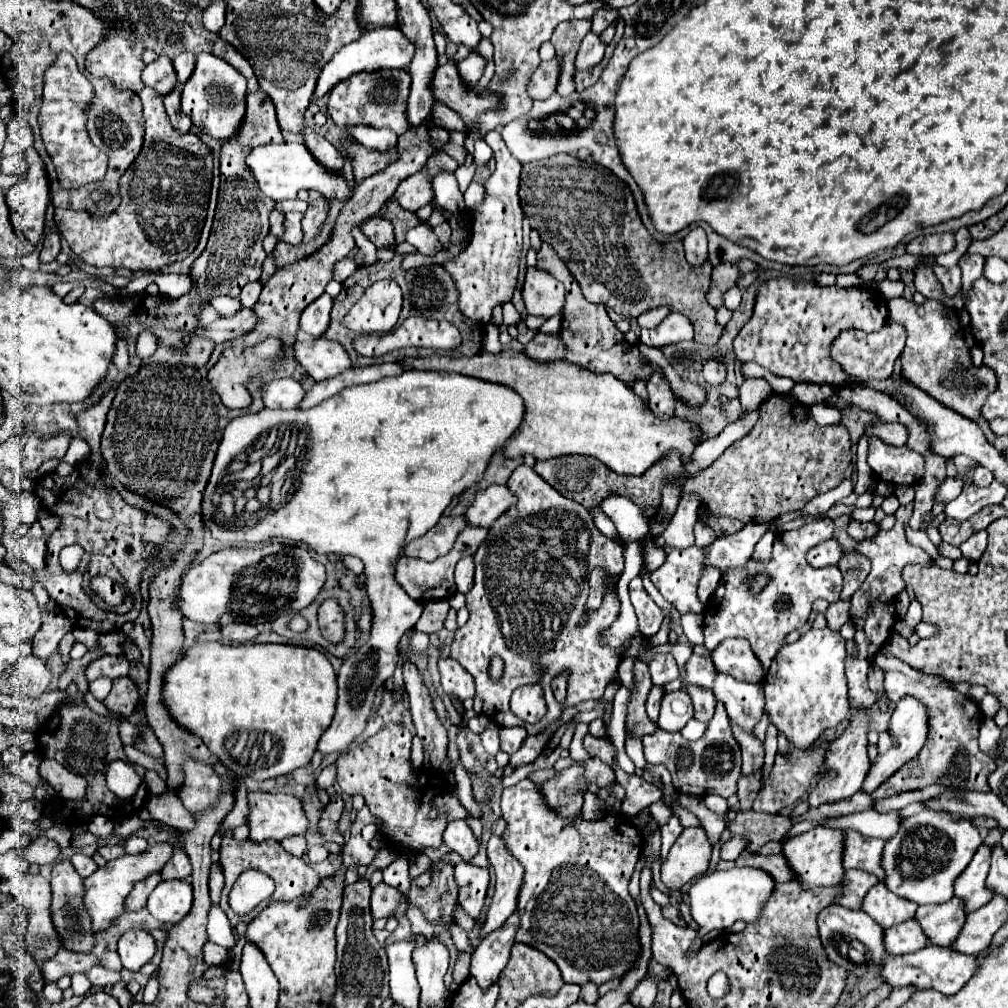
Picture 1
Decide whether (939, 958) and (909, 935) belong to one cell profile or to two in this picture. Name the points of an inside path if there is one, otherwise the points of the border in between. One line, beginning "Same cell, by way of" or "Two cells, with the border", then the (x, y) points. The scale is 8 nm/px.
Two cells, with the border (887, 955), (901, 956), (908, 955), (909, 953), (916, 953), (919, 949), (923, 949), (923, 947), (926, 947), (927, 943)

